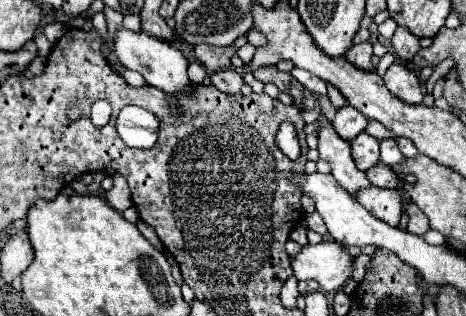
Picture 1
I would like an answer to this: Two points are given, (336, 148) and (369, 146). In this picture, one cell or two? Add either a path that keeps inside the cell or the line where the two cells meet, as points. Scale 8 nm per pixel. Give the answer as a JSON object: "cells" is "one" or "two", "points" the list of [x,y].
{"cells":"two","points":[[350,141],[351,156],[353,157],[353,160],[355,161],[357,168],[359,168],[359,170],[362,170],[363,172],[366,172]]}

